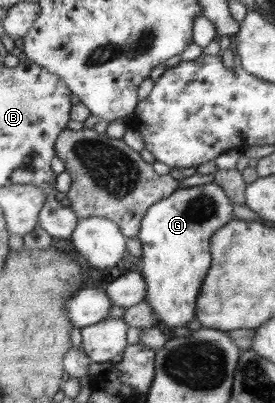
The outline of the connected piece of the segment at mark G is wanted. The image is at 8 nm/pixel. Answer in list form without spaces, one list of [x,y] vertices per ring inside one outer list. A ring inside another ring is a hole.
[[[216,182],[180,187],[170,197],[155,202],[143,216],[142,228],[138,238],[142,243],[142,256],[139,270],[146,280],[145,301],[152,306],[154,314],[162,327],[180,328],[192,322],[196,316],[196,298],[200,294],[200,286],[212,264],[209,241],[218,229],[224,228],[228,221],[236,218],[233,214],[233,202],[226,191]]]

